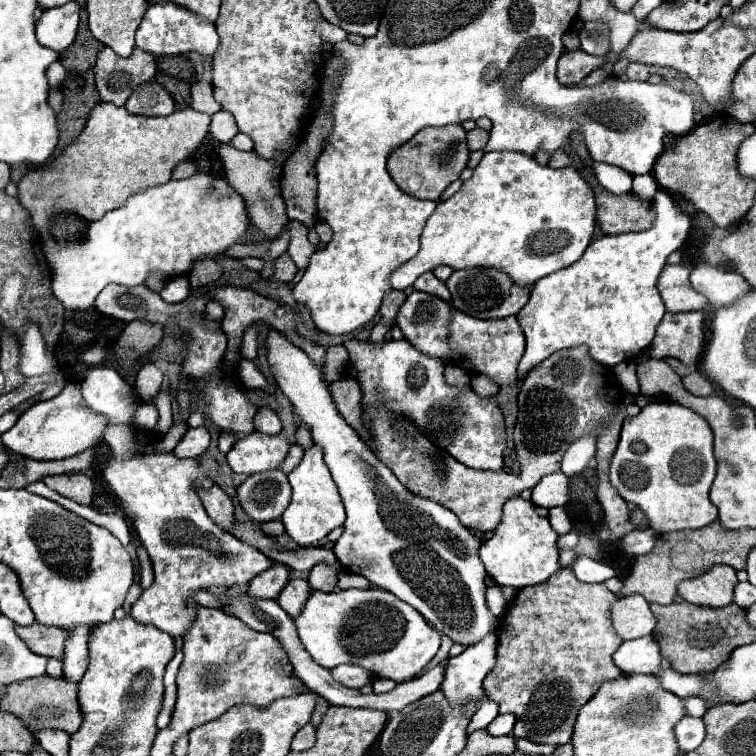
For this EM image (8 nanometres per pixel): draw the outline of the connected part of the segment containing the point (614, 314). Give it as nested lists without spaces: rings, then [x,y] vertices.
[[[657,191],[653,207],[655,221],[651,229],[603,235],[571,267],[559,269],[533,285],[529,303],[517,313],[517,321],[525,333],[525,353],[517,367],[519,379],[561,349],[587,345],[597,363],[615,367],[635,359],[651,345],[655,329],[665,315],[655,281],[667,257],[683,245],[691,227],[689,217],[673,203],[667,191]]]

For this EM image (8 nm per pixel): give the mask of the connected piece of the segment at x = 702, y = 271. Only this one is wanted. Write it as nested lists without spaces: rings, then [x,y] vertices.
[[[707,261],[697,263],[693,267],[689,281],[697,293],[701,293],[709,299],[709,303],[713,307],[729,305],[751,289],[751,285],[745,281],[745,277],[741,277],[741,273],[715,269]]]

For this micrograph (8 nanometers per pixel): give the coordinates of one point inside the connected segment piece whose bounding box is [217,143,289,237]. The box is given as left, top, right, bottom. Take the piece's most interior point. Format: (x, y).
(247, 174)

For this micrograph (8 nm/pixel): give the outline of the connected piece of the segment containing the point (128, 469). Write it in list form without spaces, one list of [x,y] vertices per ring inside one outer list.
[[[135,431],[135,439],[139,443],[139,451],[135,455],[131,455],[131,459],[127,461],[109,461],[103,475],[107,479],[107,483],[111,485],[111,489],[125,501],[131,517],[133,517],[133,525],[135,531],[141,539],[141,543],[145,545],[149,557],[151,557],[151,565],[153,565],[153,585],[147,587],[141,597],[137,599],[137,603],[133,603],[131,607],[131,617],[137,623],[143,625],[153,625],[165,633],[169,633],[173,639],[183,637],[189,627],[193,625],[193,621],[197,619],[197,609],[199,603],[197,599],[191,599],[195,591],[201,589],[215,589],[215,587],[239,587],[239,585],[247,585],[253,577],[257,577],[259,573],[267,571],[273,561],[267,559],[263,553],[259,553],[257,549],[245,545],[243,541],[237,541],[235,537],[231,537],[227,531],[223,531],[219,525],[215,525],[207,511],[203,509],[199,497],[193,491],[193,483],[199,475],[209,475],[209,473],[217,473],[219,465],[213,459],[177,459],[173,453],[161,453],[155,455],[151,445],[145,443],[145,439],[151,439],[153,433],[143,433],[143,431]]]

